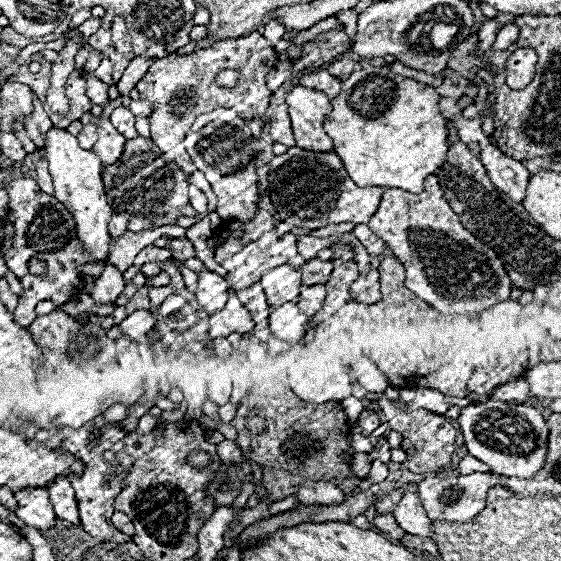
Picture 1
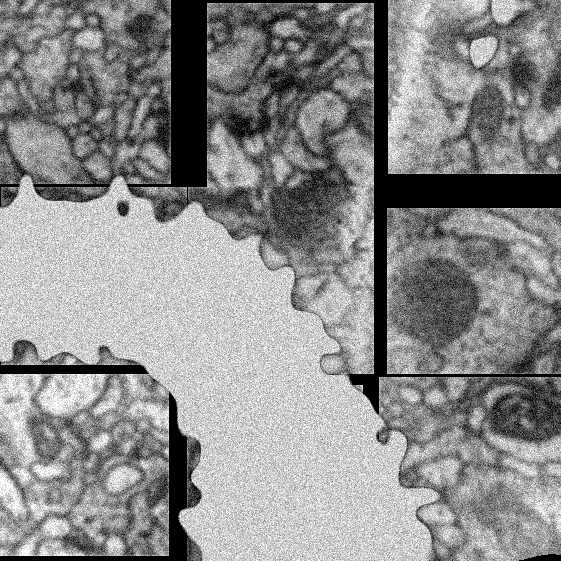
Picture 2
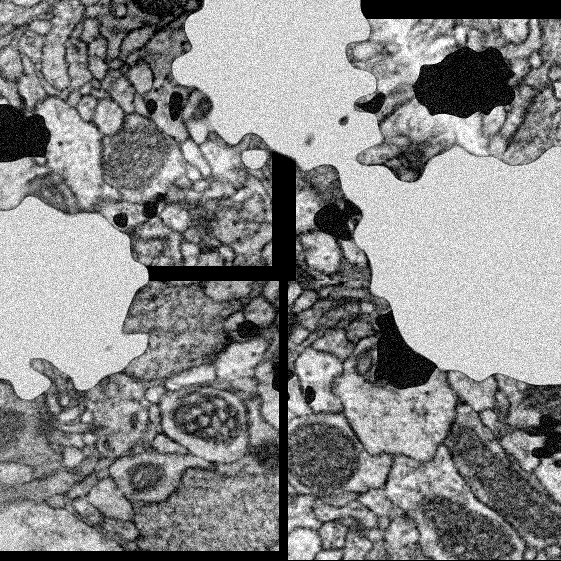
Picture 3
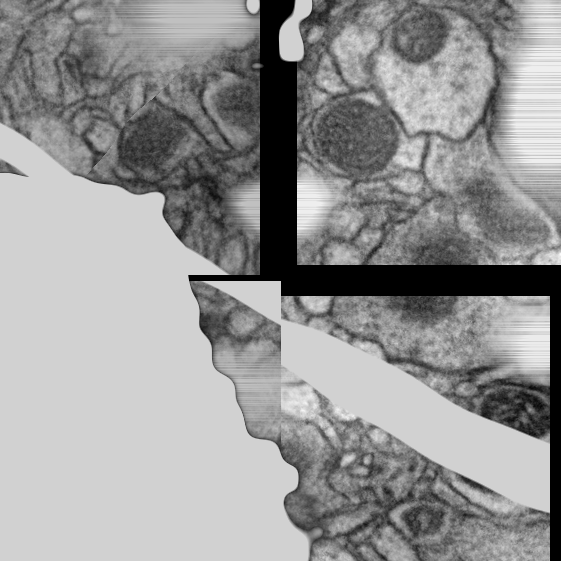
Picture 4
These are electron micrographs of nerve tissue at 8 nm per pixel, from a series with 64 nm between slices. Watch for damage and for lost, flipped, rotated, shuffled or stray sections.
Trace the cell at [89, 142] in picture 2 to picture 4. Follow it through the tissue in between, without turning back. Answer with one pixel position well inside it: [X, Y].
[81, 122]

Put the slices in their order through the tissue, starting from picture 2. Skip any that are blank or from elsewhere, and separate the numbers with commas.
2, 4, 3, 1

